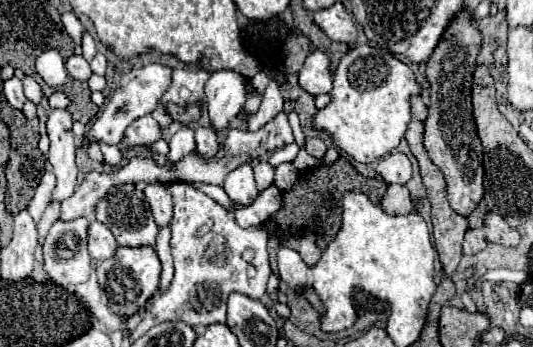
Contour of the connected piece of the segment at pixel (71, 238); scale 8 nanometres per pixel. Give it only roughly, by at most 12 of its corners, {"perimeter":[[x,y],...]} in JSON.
{"perimeter":[[87,218],[57,220],[43,268],[63,288],[89,280]]}

